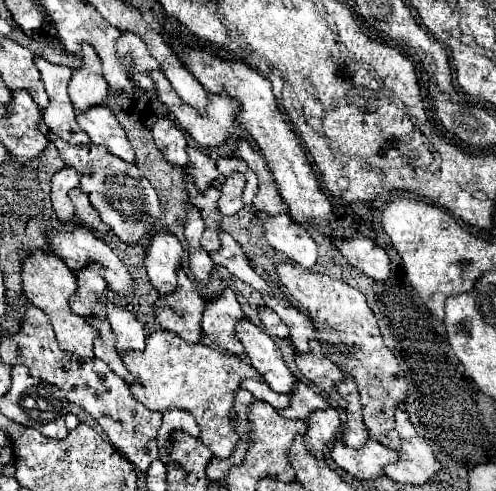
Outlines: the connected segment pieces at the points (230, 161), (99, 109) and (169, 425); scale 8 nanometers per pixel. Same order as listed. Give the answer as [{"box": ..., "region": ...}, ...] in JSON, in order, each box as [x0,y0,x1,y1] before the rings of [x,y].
[{"box":[216,157,248,175],"region":[[[220,157],[218,161],[216,161],[216,165],[218,165],[218,171],[222,173],[222,175],[230,175],[230,173],[234,173],[234,171],[240,171],[240,173],[246,173],[248,171],[248,165],[246,165],[246,161],[244,159],[240,159],[240,157]]]},{"box":[76,105,134,161],"region":[[[94,105],[84,113],[76,113],[76,121],[80,129],[90,135],[92,143],[106,145],[106,149],[122,161],[134,161],[134,149],[126,139],[126,133],[106,105]]]},{"box":[158,409,200,463],"region":[[[168,409],[162,413],[162,423],[160,423],[160,429],[158,429],[158,443],[160,443],[160,459],[164,463],[168,463],[168,451],[166,451],[166,445],[168,445],[168,437],[172,431],[176,429],[182,429],[186,431],[188,435],[192,437],[198,437],[200,429],[198,429],[198,423],[194,421],[194,417],[184,411],[184,409]]]}]

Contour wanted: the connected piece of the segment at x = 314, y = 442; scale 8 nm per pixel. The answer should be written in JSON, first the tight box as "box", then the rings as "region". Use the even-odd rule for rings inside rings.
{"box":[304,407,342,457],"region":[[[326,407],[326,409],[310,413],[310,417],[306,419],[306,425],[308,425],[304,433],[306,449],[314,457],[326,457],[328,445],[332,445],[338,433],[342,433],[342,423],[336,409]]]}

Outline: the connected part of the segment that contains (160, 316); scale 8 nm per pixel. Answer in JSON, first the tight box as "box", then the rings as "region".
{"box":[154,269,204,343],"region":[[[178,269],[176,291],[170,295],[160,295],[154,303],[154,321],[162,329],[178,333],[184,341],[198,343],[202,335],[202,311],[204,299],[186,273]]]}

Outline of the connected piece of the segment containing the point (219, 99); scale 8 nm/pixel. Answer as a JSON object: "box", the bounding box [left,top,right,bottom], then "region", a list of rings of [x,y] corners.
{"box":[148,71,238,147],"region":[[[150,71],[148,77],[150,77],[150,79],[154,81],[154,85],[156,85],[158,99],[160,99],[164,105],[168,105],[168,109],[174,113],[176,121],[192,135],[192,139],[194,139],[198,145],[202,145],[202,147],[218,147],[218,145],[222,145],[222,143],[230,137],[230,133],[236,133],[234,111],[238,111],[238,105],[234,105],[234,99],[230,99],[228,95],[224,95],[224,93],[222,93],[222,95],[208,95],[208,105],[206,105],[206,111],[204,111],[204,115],[202,115],[198,109],[186,105],[186,103],[174,93],[170,81],[164,77],[162,71]]]}

